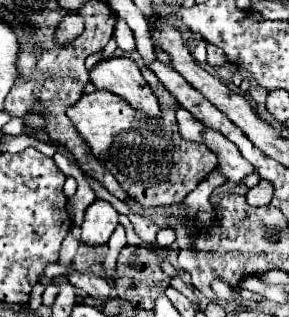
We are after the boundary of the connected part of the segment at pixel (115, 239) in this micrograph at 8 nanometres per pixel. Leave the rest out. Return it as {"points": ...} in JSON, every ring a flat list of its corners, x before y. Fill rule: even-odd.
{"points":[[117,225,115,233,111,235,109,239,109,253,107,253,107,261,105,261,105,269,109,269,107,277,115,279,115,263,117,263,117,255,119,255,119,249,127,245,127,237,125,237,125,227,123,225]]}

